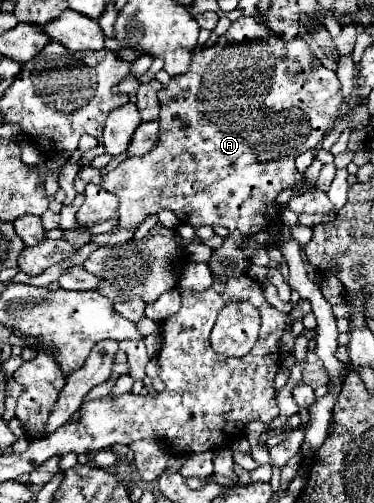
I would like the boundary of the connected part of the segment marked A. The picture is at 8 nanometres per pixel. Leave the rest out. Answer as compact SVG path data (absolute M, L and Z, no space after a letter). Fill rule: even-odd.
M240 17L238 21L234 21L230 25L230 29L226 31L224 37L219 37L212 47L204 47L202 51L194 53L190 69L184 75L176 75L166 87L162 87L158 91L158 97L160 97L160 141L156 143L156 147L150 153L146 153L142 157L128 157L126 161L122 161L116 169L106 173L104 181L102 181L102 189L114 193L118 197L118 201L120 201L116 227L120 227L120 229L138 229L146 221L146 217L156 215L160 209L174 211L178 221L186 223L186 225L194 225L194 227L222 225L226 229L230 229L230 235L226 237L222 247L218 247L213 251L213 255L208 262L212 275L214 277L216 275L244 275L248 271L248 267L250 267L250 257L252 257L252 251L256 247L280 245L280 241L282 241L280 235L278 235L280 217L276 217L280 213L280 209L274 203L274 199L282 189L288 189L288 187L296 185L296 181L298 181L298 173L294 173L296 171L294 169L296 155L318 147L322 137L324 137L324 133L326 133L326 129L332 127L332 123L336 119L336 107L340 105L340 83L338 83L334 71L324 69L320 61L314 61L314 53L312 53L312 49L306 45L306 41L302 37L296 37L290 43L290 47L284 47L284 45L280 45L280 39L274 39L274 35L270 35L270 31L258 19ZM226 259L230 259L234 265L222 265Z

